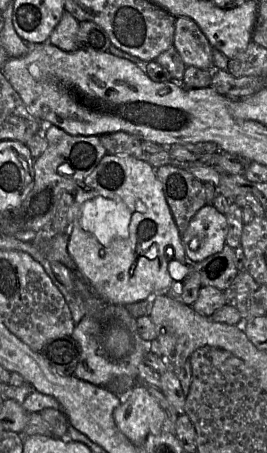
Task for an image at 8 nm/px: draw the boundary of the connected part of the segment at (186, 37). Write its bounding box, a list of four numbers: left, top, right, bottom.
[174,17,214,71]

